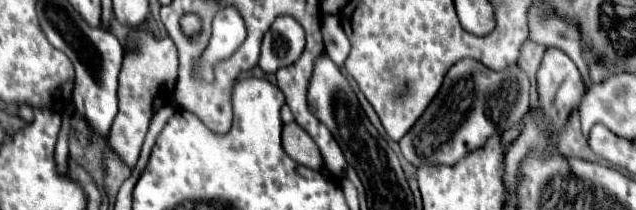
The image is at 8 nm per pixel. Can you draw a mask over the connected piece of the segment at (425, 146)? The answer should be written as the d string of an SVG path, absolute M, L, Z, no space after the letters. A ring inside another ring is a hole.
M462 58L448 70L442 88L438 90L426 112L400 140L402 156L414 166L422 164L452 166L460 158L464 158L470 150L484 146L484 142L492 134L496 134L498 128L514 126L516 120L520 120L530 110L528 94L530 80L518 64L494 72L476 60ZM456 112L458 116L462 116L460 120L456 120Z

